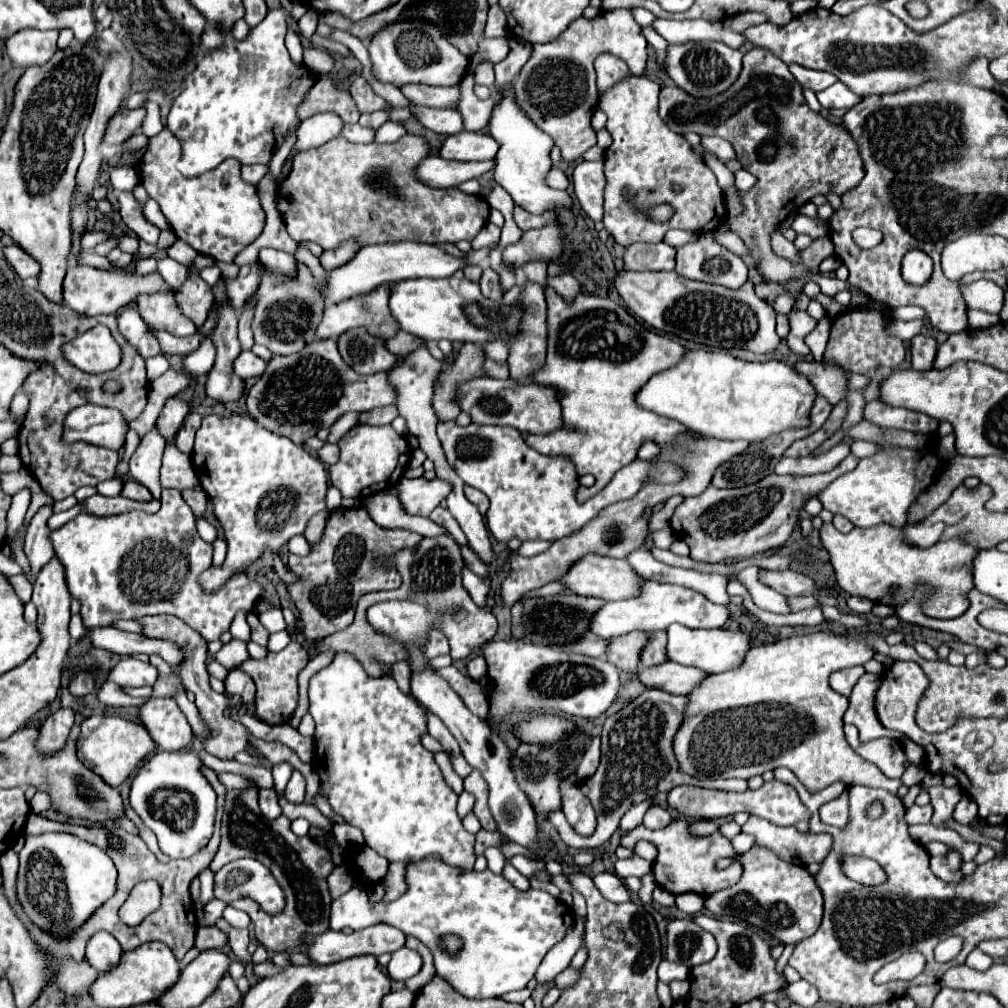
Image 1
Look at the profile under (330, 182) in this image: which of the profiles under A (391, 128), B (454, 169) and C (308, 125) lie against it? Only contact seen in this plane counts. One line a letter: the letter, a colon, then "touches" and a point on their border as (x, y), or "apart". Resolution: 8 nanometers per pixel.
A: touches (388, 142)
B: touches (425, 183)
C: touches (317, 145)

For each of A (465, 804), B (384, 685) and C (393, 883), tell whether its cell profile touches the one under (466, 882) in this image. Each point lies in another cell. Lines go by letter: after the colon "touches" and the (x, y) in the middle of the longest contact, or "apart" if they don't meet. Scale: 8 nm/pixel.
A: apart
B: touches (456, 866)
C: touches (406, 883)

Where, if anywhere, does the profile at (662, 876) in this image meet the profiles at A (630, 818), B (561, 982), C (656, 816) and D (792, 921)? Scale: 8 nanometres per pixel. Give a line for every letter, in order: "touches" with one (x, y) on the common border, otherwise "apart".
A: touches (632, 829)
B: apart
C: touches (657, 829)
D: touches (732, 884)

